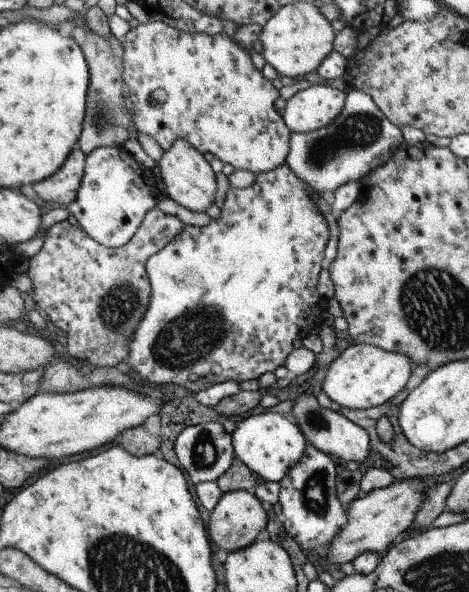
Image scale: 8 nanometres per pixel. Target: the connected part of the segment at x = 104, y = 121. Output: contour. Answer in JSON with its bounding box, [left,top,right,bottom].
[69,24,128,154]

